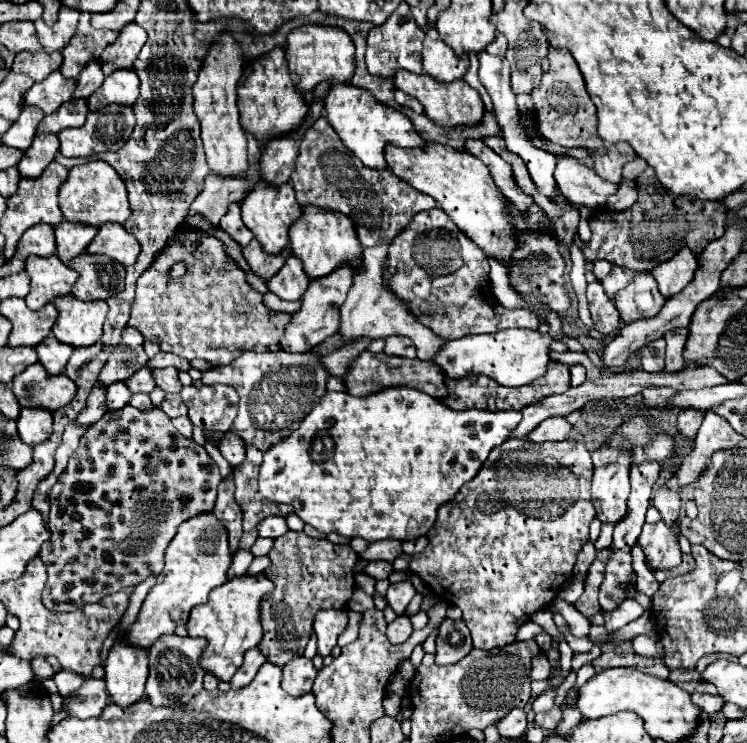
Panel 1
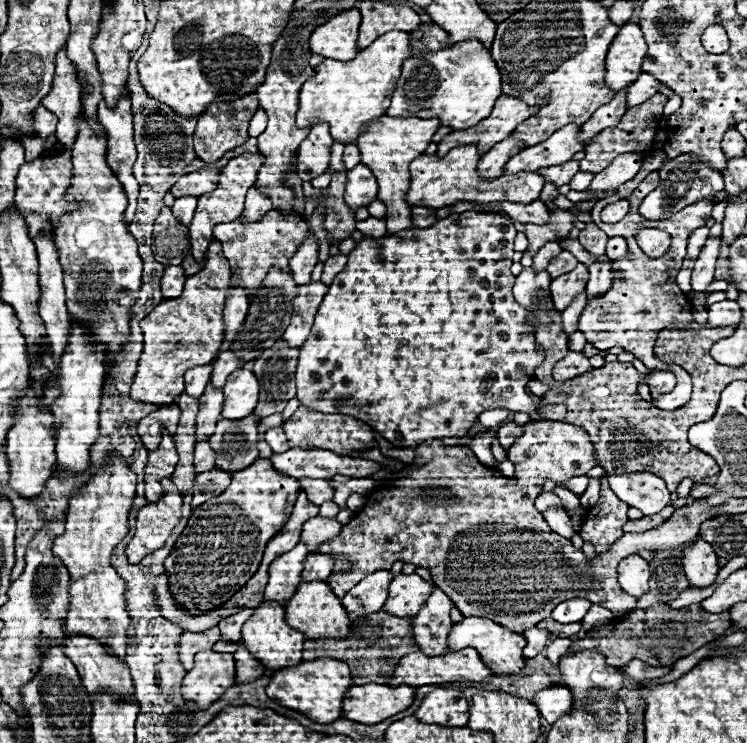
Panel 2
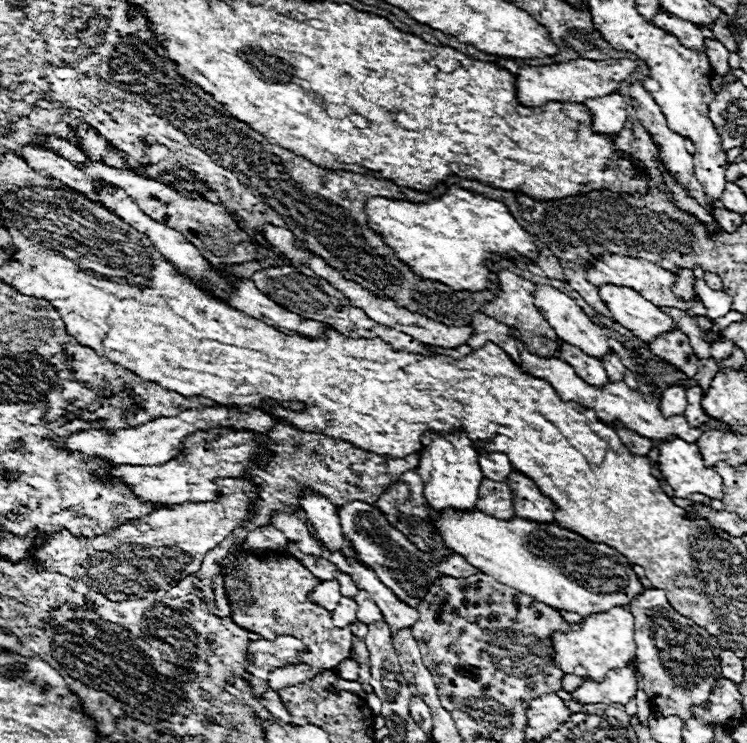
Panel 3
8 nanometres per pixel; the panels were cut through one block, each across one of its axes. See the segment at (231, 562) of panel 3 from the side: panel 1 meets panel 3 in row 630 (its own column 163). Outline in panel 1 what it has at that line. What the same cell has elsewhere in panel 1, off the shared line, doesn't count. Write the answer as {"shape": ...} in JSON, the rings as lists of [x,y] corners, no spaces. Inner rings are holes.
{"shape":[[[202,234],[196,252],[180,252],[180,242],[174,240],[154,260],[136,286],[136,298],[130,308],[128,326],[136,328],[146,340],[158,340],[164,352],[178,354],[186,360],[204,358],[212,364],[230,364],[244,350],[268,352],[276,350],[276,342],[284,334],[290,316],[270,312],[248,282],[246,274],[224,254],[220,240]],[[184,260],[188,272],[182,278],[168,280],[172,264]]]}

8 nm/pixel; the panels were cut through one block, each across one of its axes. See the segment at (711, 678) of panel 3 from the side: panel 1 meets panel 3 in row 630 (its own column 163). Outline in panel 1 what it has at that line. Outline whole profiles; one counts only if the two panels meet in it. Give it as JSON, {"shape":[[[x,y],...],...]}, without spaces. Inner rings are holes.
{"shape":[[[176,634],[160,636],[150,646],[150,676],[146,682],[146,696],[152,706],[182,706],[188,704],[202,690],[204,670],[198,664],[200,648],[204,648],[204,640],[190,636],[180,638]]]}

